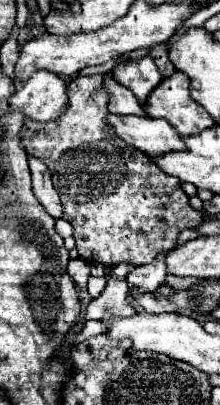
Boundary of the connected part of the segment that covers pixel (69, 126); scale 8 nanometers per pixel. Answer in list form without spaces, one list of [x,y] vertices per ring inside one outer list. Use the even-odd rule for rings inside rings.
[[[107,73],[75,77],[71,85],[67,85],[67,93],[71,95],[67,111],[59,119],[47,123],[27,119],[21,129],[21,143],[29,155],[41,157],[51,171],[53,185],[61,197],[63,215],[71,215],[69,223],[73,225],[79,257],[105,267],[113,267],[121,261],[143,265],[153,261],[157,253],[173,249],[177,235],[183,229],[203,223],[203,213],[191,209],[189,195],[181,189],[181,181],[177,181],[177,177],[163,173],[149,157],[145,157],[145,153],[129,147],[117,135],[109,135],[109,93],[105,89],[105,75]]]

